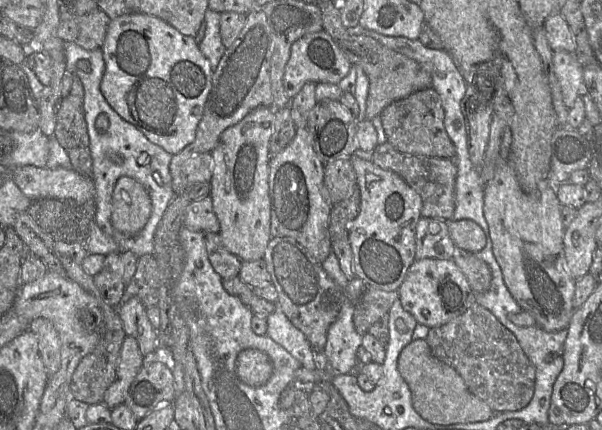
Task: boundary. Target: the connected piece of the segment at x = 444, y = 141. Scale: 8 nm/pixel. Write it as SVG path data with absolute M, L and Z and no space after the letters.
M426 88L394 101L379 115L384 140L401 153L454 159L455 146L444 126L444 110L438 93Z

